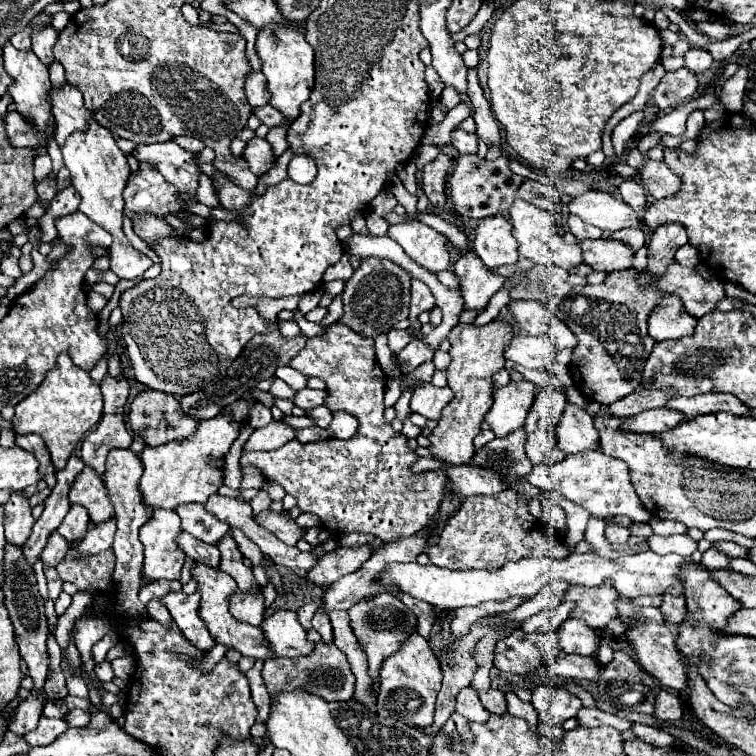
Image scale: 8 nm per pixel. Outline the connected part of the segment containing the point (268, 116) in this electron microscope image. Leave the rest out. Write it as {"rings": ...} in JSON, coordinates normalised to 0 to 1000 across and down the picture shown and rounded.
{"rings":[[[361,140],[337,143],[337,151],[340,151],[340,153],[345,156],[345,161],[348,161],[348,164],[353,164],[356,169],[361,169],[361,167],[377,167],[377,164],[380,164],[377,153],[374,153],[366,143],[361,143]]]}

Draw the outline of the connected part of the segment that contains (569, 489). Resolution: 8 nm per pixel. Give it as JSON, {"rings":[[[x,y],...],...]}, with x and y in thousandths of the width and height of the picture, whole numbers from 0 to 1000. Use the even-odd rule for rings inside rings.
{"rings":[[[771,598],[763,603],[750,603],[745,611],[737,614],[705,616],[705,622],[697,630],[692,630],[692,635],[718,648],[734,648],[792,685],[824,680],[832,683],[837,690],[861,688],[861,680],[851,672],[845,656],[840,653],[840,646],[832,635],[829,614],[819,606],[800,603],[798,598]]]}

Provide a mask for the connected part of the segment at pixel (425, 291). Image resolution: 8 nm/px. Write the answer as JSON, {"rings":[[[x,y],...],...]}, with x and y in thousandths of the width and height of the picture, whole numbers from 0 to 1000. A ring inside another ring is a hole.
{"rings":[[[552,369],[544,370],[544,397],[541,402],[541,423],[546,426],[544,434],[552,434],[552,418],[557,413],[565,413],[575,405],[575,394],[567,384],[566,378]]]}

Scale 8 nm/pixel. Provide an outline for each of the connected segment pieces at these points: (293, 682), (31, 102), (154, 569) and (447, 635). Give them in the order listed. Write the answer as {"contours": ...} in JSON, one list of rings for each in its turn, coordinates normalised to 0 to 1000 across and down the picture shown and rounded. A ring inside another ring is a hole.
{"contours":[[[[430,847],[419,849],[414,865],[409,868],[356,870],[348,878],[348,899],[358,921],[369,913],[388,913],[398,907],[398,910],[406,910],[406,915],[411,918],[419,918],[430,926],[446,926],[446,929],[464,926],[467,907],[470,907],[470,894],[462,884],[459,868],[440,849],[430,849]]],[[[15,56],[4,61],[4,79],[7,79],[7,93],[20,103],[20,108],[12,114],[12,124],[17,127],[25,151],[30,151],[38,161],[44,161],[54,175],[57,183],[62,183],[62,159],[67,153],[67,138],[65,138],[65,90],[38,66],[22,66]]],[[[208,672],[200,688],[184,701],[192,725],[189,757],[197,767],[237,767],[245,743],[245,730],[234,722],[239,685],[229,675]]],[[[599,812],[586,823],[586,825],[575,825],[573,828],[573,847],[567,849],[567,854],[573,857],[575,868],[583,873],[583,886],[586,886],[586,907],[581,913],[581,921],[578,921],[578,937],[575,937],[575,950],[573,950],[573,958],[565,960],[565,963],[554,963],[557,968],[562,971],[573,971],[573,968],[581,968],[586,963],[586,958],[597,950],[597,944],[602,942],[602,923],[607,918],[610,910],[620,907],[623,899],[626,899],[626,892],[631,886],[631,878],[628,878],[628,870],[626,870],[626,860],[628,860],[628,852],[634,849],[634,844],[639,844],[644,836],[649,833],[665,833],[671,825],[676,823],[665,823],[665,825],[657,825],[657,828],[636,828],[634,823],[623,828],[623,836],[607,847],[602,847],[597,841],[597,820],[599,820]]]]}

